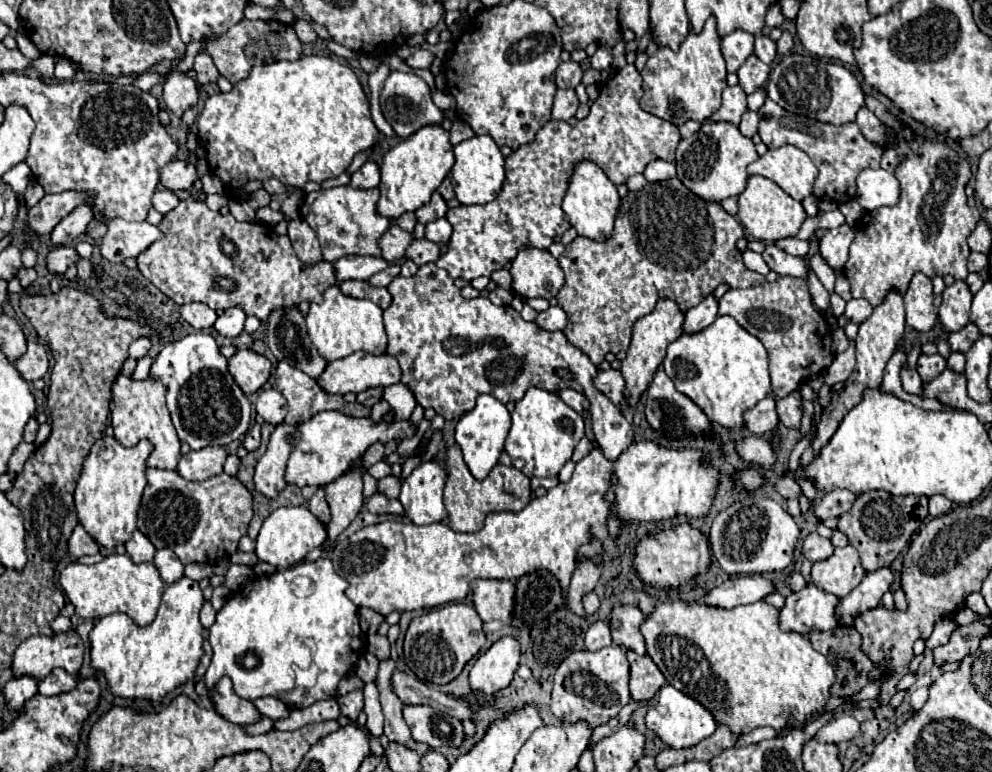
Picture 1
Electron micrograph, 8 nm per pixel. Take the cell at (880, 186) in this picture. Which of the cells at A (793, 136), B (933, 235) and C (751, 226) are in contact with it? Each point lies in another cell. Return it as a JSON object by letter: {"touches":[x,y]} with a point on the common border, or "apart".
{"A":{"touches":[859,174]},"B":{"touches":[898,197]},"C":"apart"}

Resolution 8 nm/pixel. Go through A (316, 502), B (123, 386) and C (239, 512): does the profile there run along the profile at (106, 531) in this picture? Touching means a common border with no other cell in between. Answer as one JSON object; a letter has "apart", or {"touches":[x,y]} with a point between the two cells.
{"A":"apart","B":{"touches":[135,444]},"C":{"touches":[141,497]}}

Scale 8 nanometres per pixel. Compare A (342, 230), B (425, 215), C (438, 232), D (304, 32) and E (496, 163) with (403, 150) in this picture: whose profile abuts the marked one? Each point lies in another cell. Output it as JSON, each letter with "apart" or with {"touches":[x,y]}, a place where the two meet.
{"A":{"touches":[377,211]},"B":{"touches":[426,203]},"C":"apart","D":"apart","E":{"touches":[454,160]}}

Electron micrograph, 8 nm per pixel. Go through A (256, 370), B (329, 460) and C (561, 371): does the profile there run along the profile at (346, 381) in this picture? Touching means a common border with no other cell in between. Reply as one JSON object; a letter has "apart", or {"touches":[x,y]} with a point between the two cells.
{"A":"apart","B":"apart","C":{"touches":[397,363]}}

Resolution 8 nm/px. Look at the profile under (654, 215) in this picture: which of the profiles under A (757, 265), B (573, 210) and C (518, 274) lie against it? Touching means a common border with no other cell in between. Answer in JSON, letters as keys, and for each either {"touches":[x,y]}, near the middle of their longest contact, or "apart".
{"A":{"touches":[749,268]},"B":{"touches":[612,229]},"C":{"touches":[564,277]}}

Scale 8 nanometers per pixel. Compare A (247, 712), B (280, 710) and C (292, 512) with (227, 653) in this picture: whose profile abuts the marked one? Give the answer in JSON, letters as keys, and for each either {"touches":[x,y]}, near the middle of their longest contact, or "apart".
{"A":{"touches":[232,688]},"B":{"touches":[275,697]},"C":{"touches":[285,568]}}

